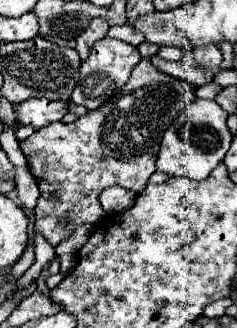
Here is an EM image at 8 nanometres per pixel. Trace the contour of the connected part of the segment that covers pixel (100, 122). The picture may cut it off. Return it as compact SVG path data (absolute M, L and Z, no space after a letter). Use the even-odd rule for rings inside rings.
M142 58L124 88L98 110L88 112L72 124L48 124L20 142L40 186L40 200L34 208L36 230L56 246L78 224L96 224L104 218L98 202L104 188L122 186L136 194L142 192L156 172L158 146L164 130L194 98L196 88L190 82L168 76L154 68L150 58Z

